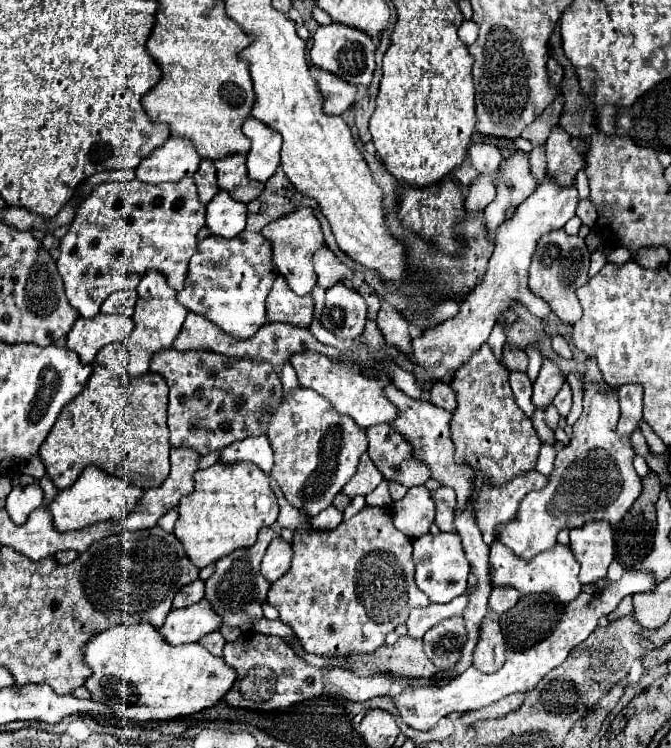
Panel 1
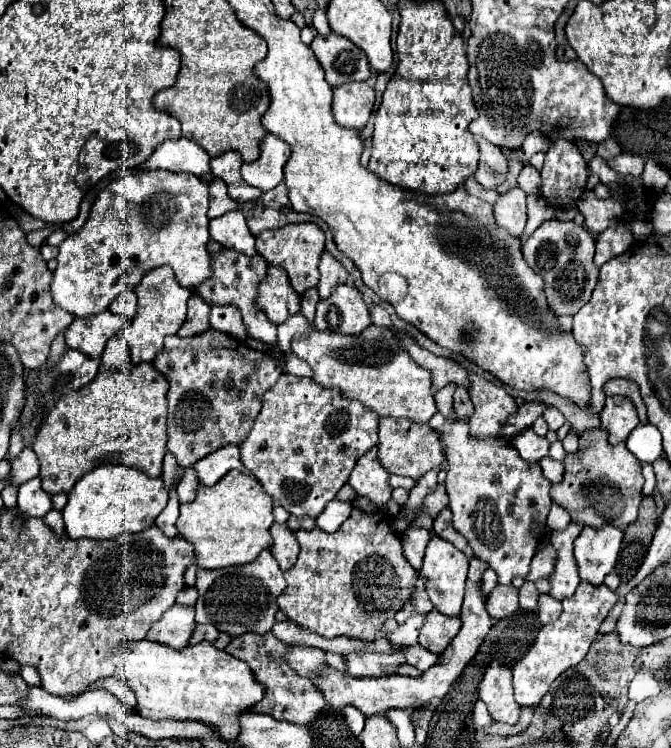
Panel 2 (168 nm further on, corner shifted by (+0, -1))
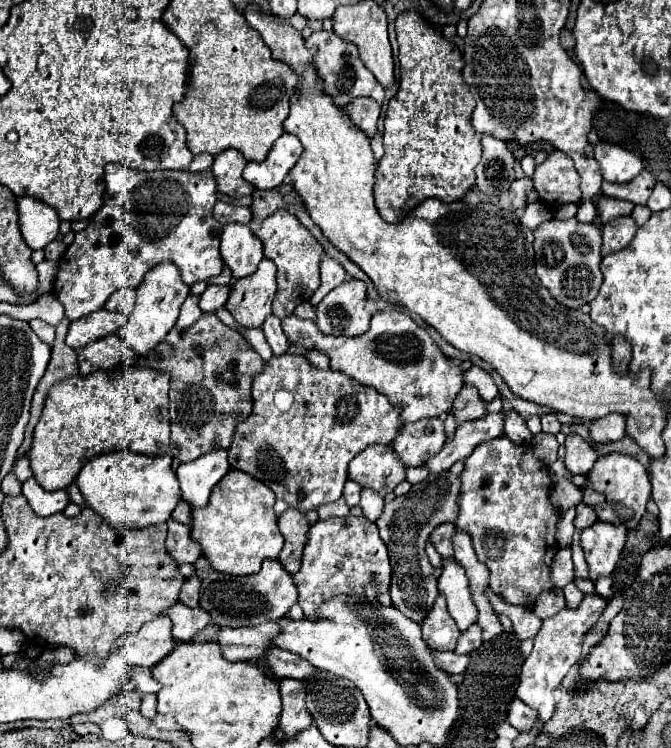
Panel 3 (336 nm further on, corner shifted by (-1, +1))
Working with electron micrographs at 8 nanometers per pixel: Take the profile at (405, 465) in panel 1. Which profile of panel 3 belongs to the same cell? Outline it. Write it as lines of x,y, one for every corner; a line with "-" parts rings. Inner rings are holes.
430,418
426,422
404,424
392,448
398,454
398,460
402,460
404,466
412,468
412,466
422,466
426,458
438,454
444,442
446,442
444,422
440,418

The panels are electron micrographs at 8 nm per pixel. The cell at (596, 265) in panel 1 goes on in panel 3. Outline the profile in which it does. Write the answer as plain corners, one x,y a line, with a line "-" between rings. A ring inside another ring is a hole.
620,216
602,224
602,254
608,256
610,252
622,250
630,240
636,236
636,222
632,216

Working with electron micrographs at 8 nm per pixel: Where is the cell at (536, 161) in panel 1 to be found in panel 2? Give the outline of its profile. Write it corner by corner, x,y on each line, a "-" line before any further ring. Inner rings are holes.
527,164
521,174
519,174
519,186
527,192
527,194
539,194
541,190
541,176
539,170
533,168
531,164

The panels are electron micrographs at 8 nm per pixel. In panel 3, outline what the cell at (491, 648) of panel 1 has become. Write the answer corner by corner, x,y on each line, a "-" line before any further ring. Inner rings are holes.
514,698
514,700
510,702
510,706
508,706
508,722
510,722
516,730
528,732
528,730
534,726
536,720
538,720
538,712
536,712
536,710
532,710
530,706
526,706
526,704
520,702
518,698

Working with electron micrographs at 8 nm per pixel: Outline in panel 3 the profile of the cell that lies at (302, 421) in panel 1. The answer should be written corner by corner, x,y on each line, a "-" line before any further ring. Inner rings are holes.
284,354
266,362
264,370
254,376
252,382
252,414
236,426
228,462
230,468
242,470
260,482
264,482
276,498
288,502
292,508
308,512
322,504
334,502
342,496
344,482
348,480
348,462
372,444
392,444
404,422
400,418
402,406
390,404
390,400
376,392
372,386
364,386
354,378
348,378
340,370
320,370
304,356

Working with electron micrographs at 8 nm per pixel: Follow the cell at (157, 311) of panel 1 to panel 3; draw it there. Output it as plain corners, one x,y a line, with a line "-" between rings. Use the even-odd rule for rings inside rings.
160,262
150,270
144,278
144,282
136,288
136,306
132,314
128,316
126,324
118,330
118,334
134,348
138,356
146,356
156,344
164,340
168,330
176,324
178,312
182,302
188,298
188,286
180,278
178,266
172,262

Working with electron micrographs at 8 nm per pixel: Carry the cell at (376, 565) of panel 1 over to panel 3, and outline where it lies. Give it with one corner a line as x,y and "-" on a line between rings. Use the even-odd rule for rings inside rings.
364,516
328,518
312,524
308,532
308,544
304,548
302,568
292,576
298,588
298,604
304,614
314,618
316,608
336,594
362,594
368,600
376,600
378,594
388,592
390,586
390,558
386,544
378,536
374,522

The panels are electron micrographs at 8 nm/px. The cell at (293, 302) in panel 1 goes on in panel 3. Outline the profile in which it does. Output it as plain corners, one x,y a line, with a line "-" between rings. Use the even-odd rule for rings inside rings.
264,258
254,274
234,282
226,308
242,328
260,328
266,316
272,314
274,292
276,266

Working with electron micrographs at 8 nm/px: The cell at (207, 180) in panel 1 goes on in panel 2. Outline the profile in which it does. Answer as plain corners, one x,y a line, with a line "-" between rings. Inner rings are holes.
213,178
209,182
209,218
217,218
235,208
237,208
237,202
229,198
227,184
221,178

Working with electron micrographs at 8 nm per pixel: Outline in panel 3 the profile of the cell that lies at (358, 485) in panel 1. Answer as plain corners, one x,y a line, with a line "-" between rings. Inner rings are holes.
372,444
348,464
348,476
360,486
374,488
378,494
386,496
404,482
406,466
396,458
392,446

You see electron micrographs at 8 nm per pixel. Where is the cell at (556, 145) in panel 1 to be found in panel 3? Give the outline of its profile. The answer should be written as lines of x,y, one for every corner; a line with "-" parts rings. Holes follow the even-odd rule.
554,150
540,166
536,166
532,180
542,202
554,210
570,202
578,204
582,200
580,178
574,170
574,162
560,150

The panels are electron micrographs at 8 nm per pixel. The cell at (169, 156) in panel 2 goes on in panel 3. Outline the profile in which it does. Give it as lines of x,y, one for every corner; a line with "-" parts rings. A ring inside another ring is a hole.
198,154
198,156
192,160
190,170
194,170
194,172
198,172
198,170
208,170
208,168
212,166
212,162
214,162
214,156
212,156
212,154

